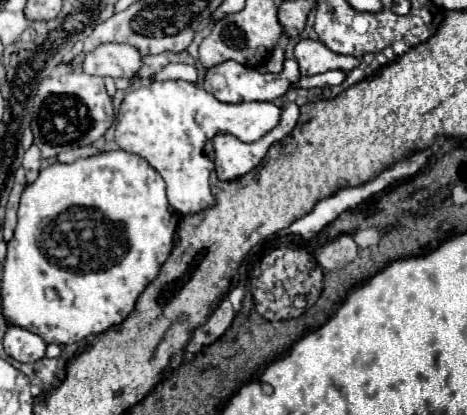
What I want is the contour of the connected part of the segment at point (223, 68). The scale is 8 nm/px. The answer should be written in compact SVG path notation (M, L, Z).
M286 59L283 64L283 70L277 74L271 72L259 72L255 68L247 68L235 60L225 60L213 68L207 68L203 88L211 92L219 102L227 104L241 104L241 102L273 102L287 94L295 84L299 82L299 66L295 59Z

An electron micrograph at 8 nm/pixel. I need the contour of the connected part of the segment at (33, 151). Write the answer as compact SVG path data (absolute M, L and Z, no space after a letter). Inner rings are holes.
M35 144L25 152L25 156L23 156L23 168L27 172L27 182L29 184L35 182L35 178L39 176L39 168L41 168L41 152L39 152L39 148Z

